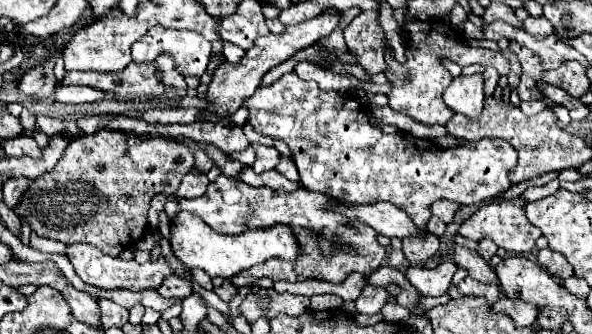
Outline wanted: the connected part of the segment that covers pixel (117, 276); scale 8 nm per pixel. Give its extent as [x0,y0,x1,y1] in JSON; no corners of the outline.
[67,243,175,291]

